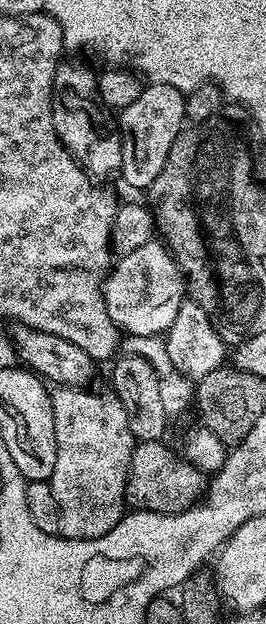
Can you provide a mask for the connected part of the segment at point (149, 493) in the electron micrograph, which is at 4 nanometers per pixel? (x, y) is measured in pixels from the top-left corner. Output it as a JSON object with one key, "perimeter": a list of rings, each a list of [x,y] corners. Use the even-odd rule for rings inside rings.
{"perimeter":[[[162,440],[135,443],[126,479],[126,502],[131,509],[160,514],[184,512],[193,508],[203,495],[203,473],[181,457],[174,457],[164,445]]]}

